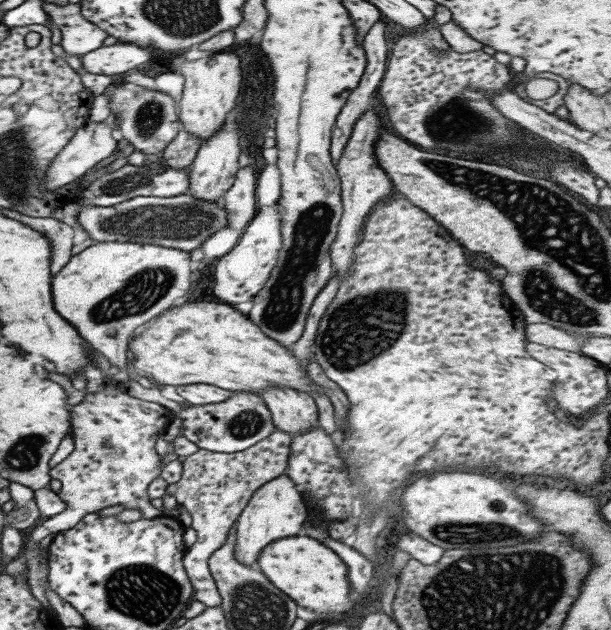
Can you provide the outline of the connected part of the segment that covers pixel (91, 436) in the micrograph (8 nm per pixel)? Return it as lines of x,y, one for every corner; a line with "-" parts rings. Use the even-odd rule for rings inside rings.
109,382
99,392
85,393
79,403
69,407
69,412
73,450
57,466
48,470
50,478
59,480
59,484
61,484
57,496
65,502
65,509
25,533
26,541
24,542
24,553
22,555
25,559
25,565
27,565
27,582
31,596
34,596
42,604
42,608
49,612
52,612
52,609
49,602
47,602
47,598
45,598
45,594
43,594
43,589
48,586
47,554
44,550
37,550
37,541
41,537
69,530
86,514
97,513
102,508
117,506
117,504
121,504
123,508
139,510
141,512
140,518
145,518
145,520
162,516
162,513
149,503
150,498
146,490
152,480
160,477
161,468
159,468
159,465
161,464
159,464
159,459
161,458
155,452
154,444
171,419
170,411
158,403
129,396
125,392
124,384

